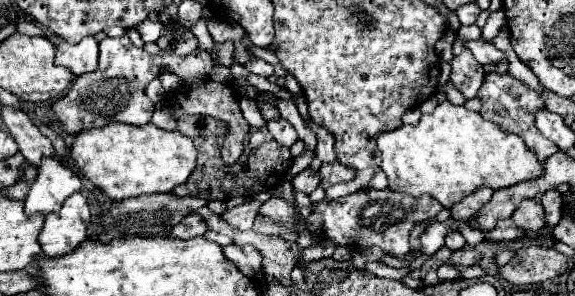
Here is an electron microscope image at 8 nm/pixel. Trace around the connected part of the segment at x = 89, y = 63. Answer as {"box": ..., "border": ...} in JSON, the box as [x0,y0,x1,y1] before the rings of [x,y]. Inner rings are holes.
{"box":[56,36,98,76],"border":[[[92,36],[82,38],[82,42],[78,44],[62,40],[56,48],[56,66],[66,66],[76,76],[94,72],[98,66],[98,42]]]}

